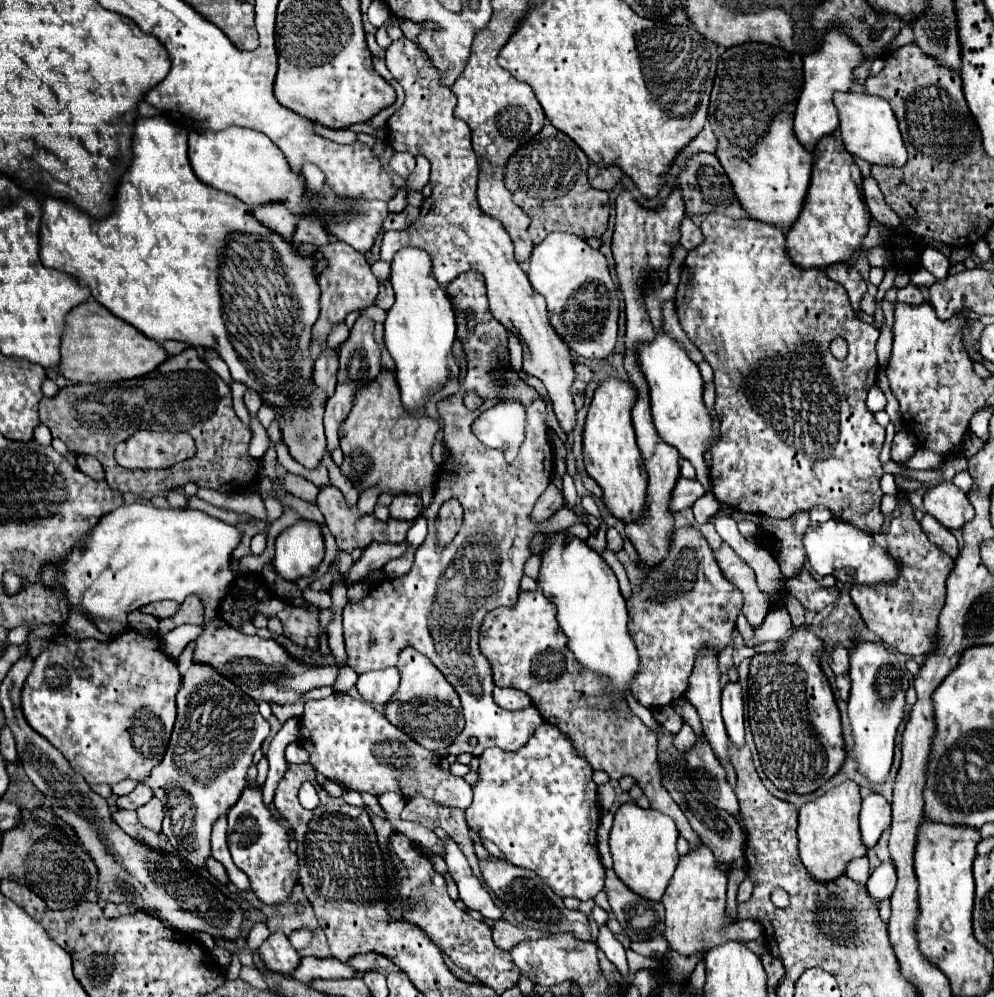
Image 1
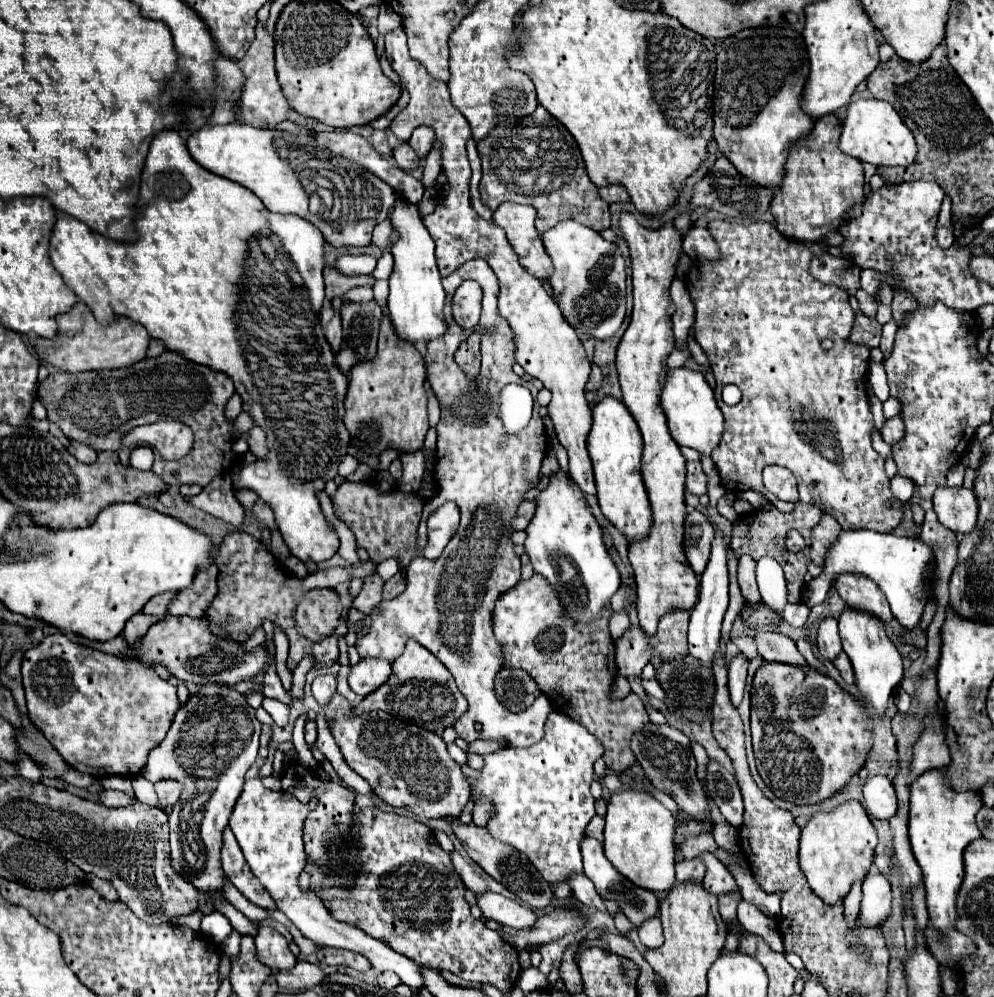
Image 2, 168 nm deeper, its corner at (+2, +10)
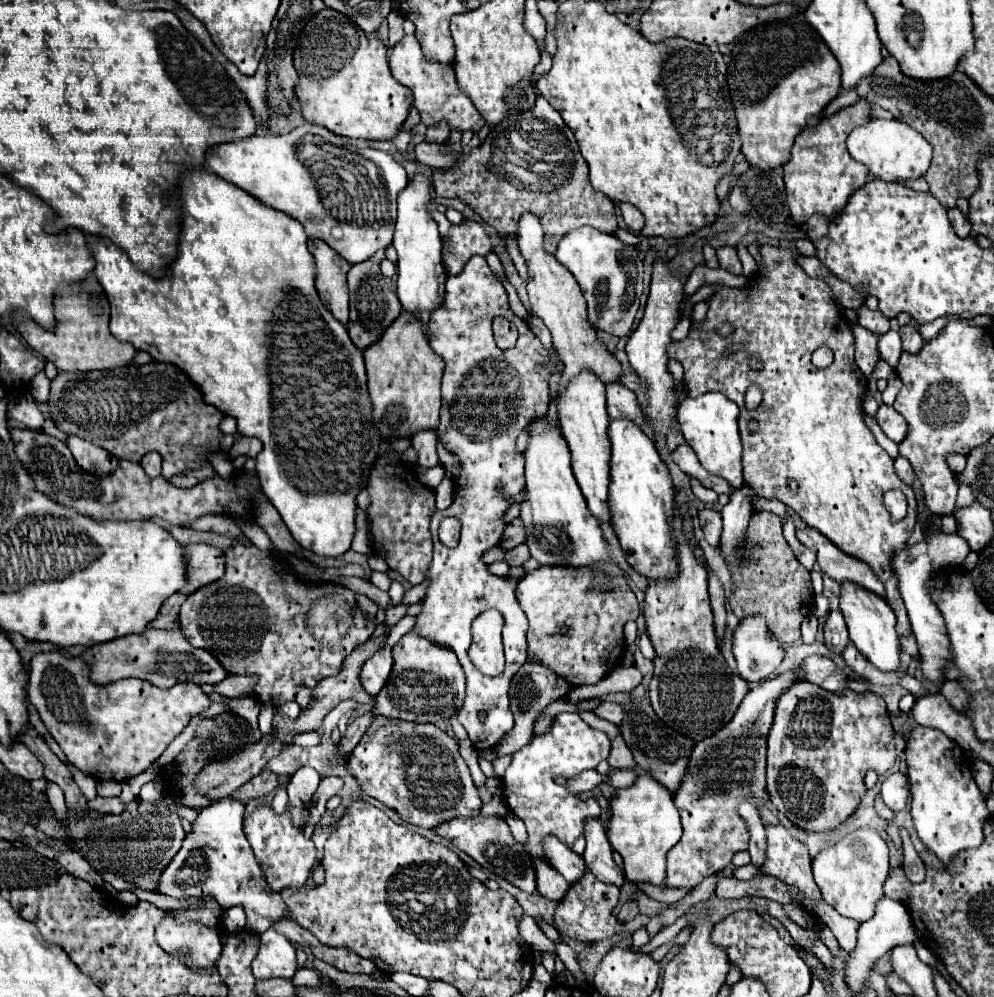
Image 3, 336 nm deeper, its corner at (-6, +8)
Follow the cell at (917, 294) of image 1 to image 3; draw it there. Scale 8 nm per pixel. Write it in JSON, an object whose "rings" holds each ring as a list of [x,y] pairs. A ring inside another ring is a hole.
{"rings":[[[912,319],[910,323],[900,327],[900,335],[902,335],[902,349],[910,351],[910,353],[918,353],[918,349],[924,345],[922,335],[918,333],[918,323]]]}

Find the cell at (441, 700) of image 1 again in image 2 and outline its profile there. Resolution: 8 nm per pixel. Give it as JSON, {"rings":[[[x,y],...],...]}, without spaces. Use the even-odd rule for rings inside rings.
{"rings":[[[408,641],[404,653],[394,659],[392,675],[384,685],[366,695],[354,709],[354,715],[362,715],[374,709],[382,709],[400,721],[426,727],[430,731],[442,733],[446,727],[454,725],[456,719],[468,709],[464,695],[458,691],[452,673],[418,641]]]}

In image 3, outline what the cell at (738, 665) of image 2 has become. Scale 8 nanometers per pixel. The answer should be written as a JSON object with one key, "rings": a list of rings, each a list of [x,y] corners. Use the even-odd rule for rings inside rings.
{"rings":[[[748,617],[734,631],[732,651],[740,677],[766,677],[784,659],[784,649],[766,629],[762,617]]]}

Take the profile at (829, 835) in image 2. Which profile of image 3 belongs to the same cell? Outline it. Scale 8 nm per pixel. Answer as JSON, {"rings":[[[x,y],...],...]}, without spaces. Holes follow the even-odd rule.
{"rings":[[[866,825],[854,833],[848,833],[836,845],[816,853],[812,859],[812,869],[814,881],[822,891],[822,899],[840,915],[862,923],[874,915],[874,905],[884,895],[882,885],[888,877],[888,845],[876,829]]]}

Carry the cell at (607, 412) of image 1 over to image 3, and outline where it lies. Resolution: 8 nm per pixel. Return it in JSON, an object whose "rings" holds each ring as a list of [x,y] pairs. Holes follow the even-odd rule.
{"rings":[[[610,419],[610,517],[626,561],[644,577],[674,573],[674,541],[670,541],[670,513],[674,513],[674,485],[668,467],[658,457],[654,441],[630,419]]]}

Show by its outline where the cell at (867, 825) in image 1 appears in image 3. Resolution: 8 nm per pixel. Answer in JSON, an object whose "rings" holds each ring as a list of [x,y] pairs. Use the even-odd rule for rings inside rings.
{"rings":[[[900,771],[888,775],[880,787],[880,797],[894,813],[902,811],[908,805],[908,777]]]}

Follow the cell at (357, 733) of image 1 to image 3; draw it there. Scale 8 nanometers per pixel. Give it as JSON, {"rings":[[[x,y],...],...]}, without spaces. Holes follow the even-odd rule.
{"rings":[[[374,717],[346,763],[362,791],[398,811],[406,823],[434,829],[454,817],[478,815],[482,801],[458,753],[458,741],[440,727]]]}

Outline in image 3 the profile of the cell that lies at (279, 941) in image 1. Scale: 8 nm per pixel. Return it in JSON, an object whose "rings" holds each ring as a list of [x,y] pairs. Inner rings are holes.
{"rings":[[[268,929],[260,935],[260,949],[252,961],[252,971],[256,979],[286,977],[296,973],[296,951],[294,945],[282,937],[278,931]]]}

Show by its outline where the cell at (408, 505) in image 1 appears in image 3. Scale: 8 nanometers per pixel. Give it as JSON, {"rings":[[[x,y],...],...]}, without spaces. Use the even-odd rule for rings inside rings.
{"rings":[[[436,431],[416,433],[412,437],[412,447],[414,447],[416,455],[418,455],[418,465],[422,465],[422,467],[434,467],[434,465],[438,465]]]}

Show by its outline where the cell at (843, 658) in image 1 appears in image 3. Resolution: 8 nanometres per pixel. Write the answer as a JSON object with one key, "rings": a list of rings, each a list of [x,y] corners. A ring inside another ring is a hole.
{"rings":[[[830,611],[828,621],[824,623],[824,645],[832,653],[840,655],[848,643],[850,643],[850,639],[848,639],[848,629],[846,629],[842,613],[840,611]]]}

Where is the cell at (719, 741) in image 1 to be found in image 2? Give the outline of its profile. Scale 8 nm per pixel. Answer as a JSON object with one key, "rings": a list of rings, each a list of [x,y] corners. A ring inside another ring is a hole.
{"rings":[[[716,529],[714,541],[712,541],[712,555],[710,561],[700,577],[700,599],[690,615],[690,627],[688,627],[688,647],[690,655],[702,661],[706,667],[712,667],[714,651],[720,645],[720,625],[724,619],[724,613],[728,609],[728,547],[730,541],[724,537],[720,529]]]}

